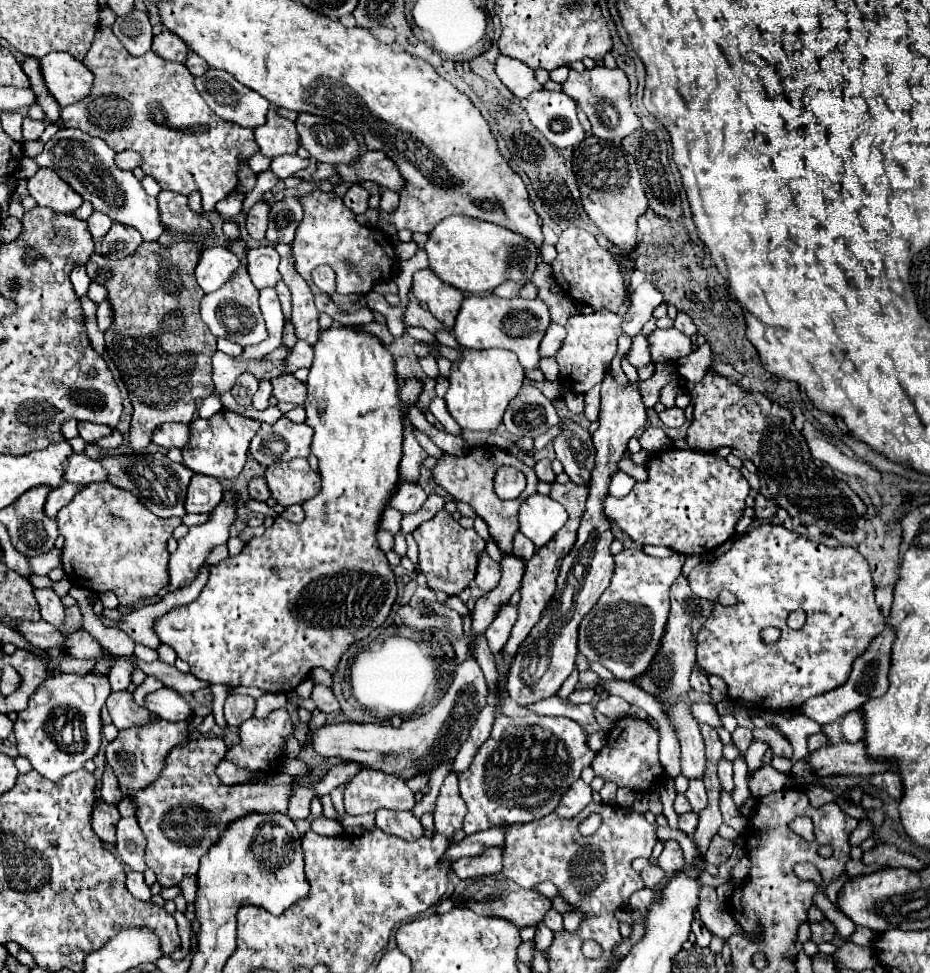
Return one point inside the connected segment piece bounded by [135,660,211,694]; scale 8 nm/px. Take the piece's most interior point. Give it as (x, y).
(184, 683)

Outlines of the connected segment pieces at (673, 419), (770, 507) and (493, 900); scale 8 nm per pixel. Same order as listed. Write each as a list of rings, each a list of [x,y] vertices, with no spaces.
[[[677,406],[665,408],[665,410],[659,414],[659,418],[661,418],[663,424],[669,426],[669,428],[679,428],[679,426],[685,422],[685,414],[683,414],[683,410],[677,408]]]
[[[757,494],[755,498],[755,514],[757,518],[773,518],[777,514],[779,506],[773,500],[767,500],[763,494]]]
[[[503,874],[461,880],[455,886],[451,898],[455,900],[455,906],[471,908],[473,912],[477,912],[481,916],[499,916],[499,918],[505,918],[505,920],[513,922],[517,928],[537,926],[539,922],[543,922],[543,916],[551,910],[551,900],[547,896],[539,894],[537,890],[523,890],[517,884],[513,884],[511,880],[507,880]]]

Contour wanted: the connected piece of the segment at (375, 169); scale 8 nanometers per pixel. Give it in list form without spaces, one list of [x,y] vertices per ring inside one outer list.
[[[365,152],[361,154],[359,164],[353,164],[353,166],[341,164],[335,168],[341,174],[341,178],[345,180],[343,186],[333,190],[337,196],[343,196],[345,190],[359,180],[373,180],[381,188],[393,190],[397,194],[403,188],[403,176],[399,176],[399,168],[395,168],[395,162],[389,156],[385,156],[383,152]]]

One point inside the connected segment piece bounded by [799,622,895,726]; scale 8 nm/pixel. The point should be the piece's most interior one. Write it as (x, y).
(868, 679)

